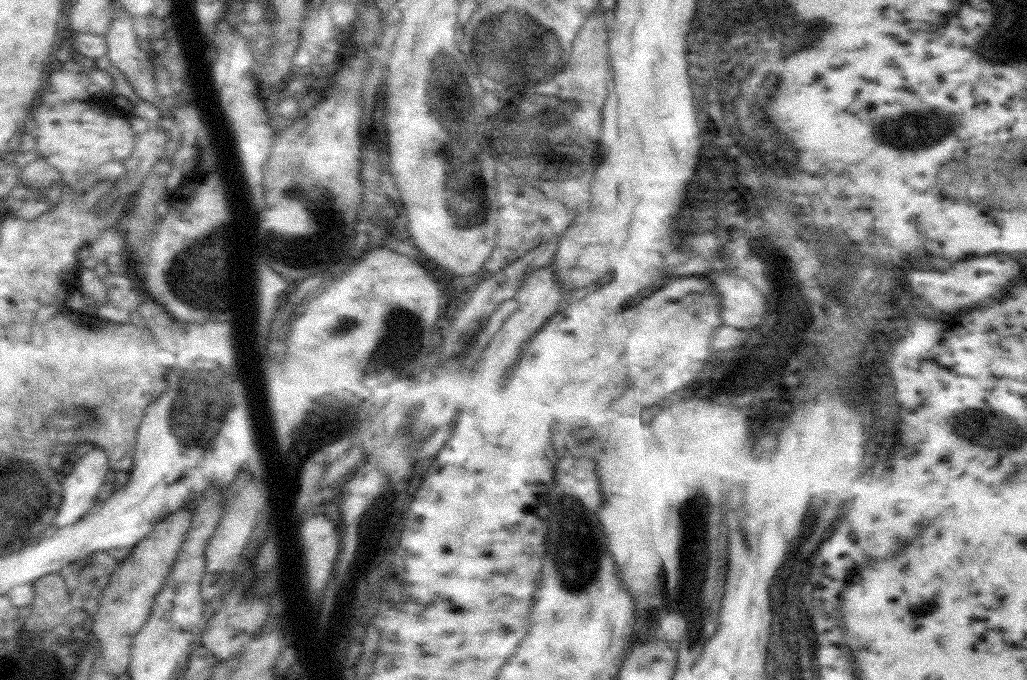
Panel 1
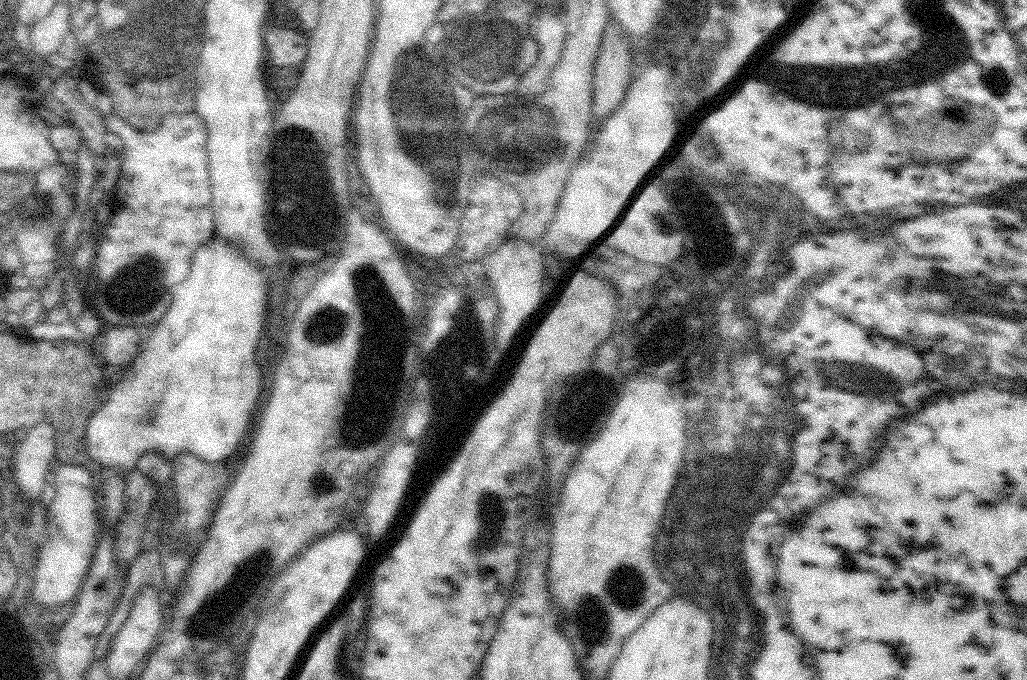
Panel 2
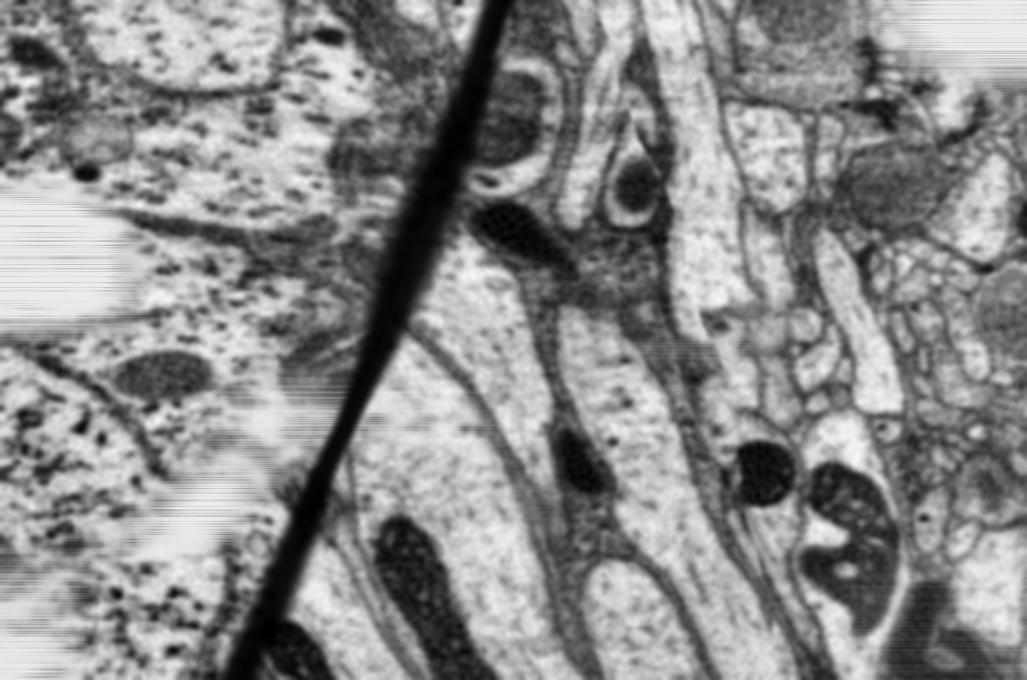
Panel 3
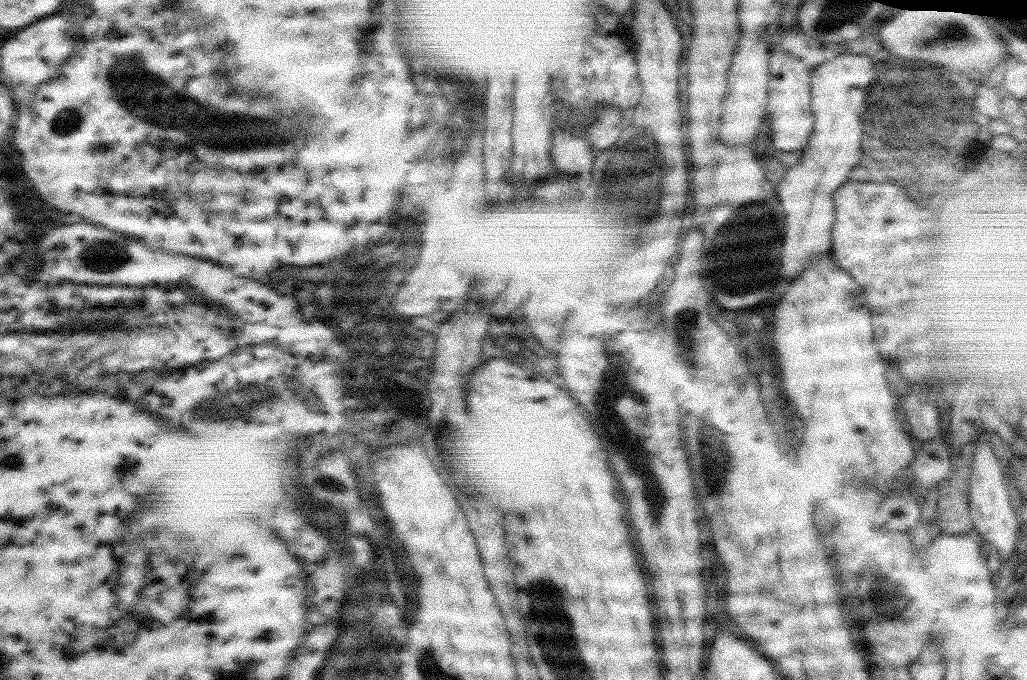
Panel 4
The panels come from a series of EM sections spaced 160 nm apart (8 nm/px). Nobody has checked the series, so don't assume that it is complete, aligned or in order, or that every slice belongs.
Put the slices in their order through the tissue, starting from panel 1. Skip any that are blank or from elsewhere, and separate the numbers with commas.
1, 2, 4, 3

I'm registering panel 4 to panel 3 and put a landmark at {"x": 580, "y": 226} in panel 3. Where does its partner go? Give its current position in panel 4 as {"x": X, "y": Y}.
{"x": 688, "y": 296}

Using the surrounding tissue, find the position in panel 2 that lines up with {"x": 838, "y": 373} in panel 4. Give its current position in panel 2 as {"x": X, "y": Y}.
{"x": 220, "y": 308}

